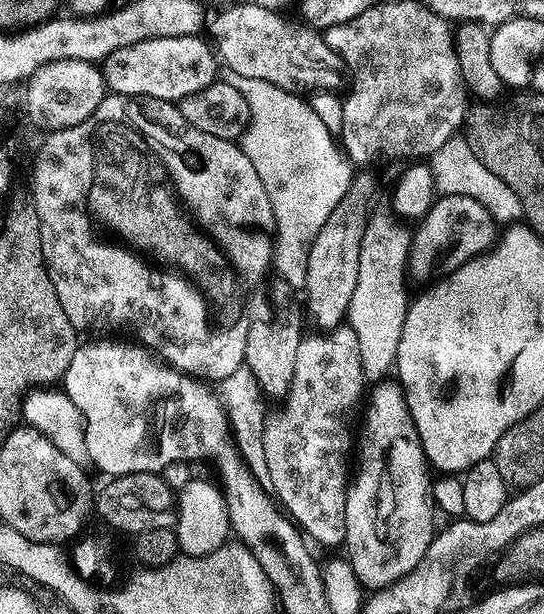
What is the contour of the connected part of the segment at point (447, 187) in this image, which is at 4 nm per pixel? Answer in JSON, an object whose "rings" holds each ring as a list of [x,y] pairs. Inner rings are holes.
{"rings":[[[456,135],[440,151],[434,153],[430,158],[430,166],[433,184],[441,194],[468,195],[469,198],[476,199],[500,225],[510,225],[523,218],[522,204],[516,193],[498,175],[493,175],[484,163],[480,163],[479,157],[463,136]]]}

